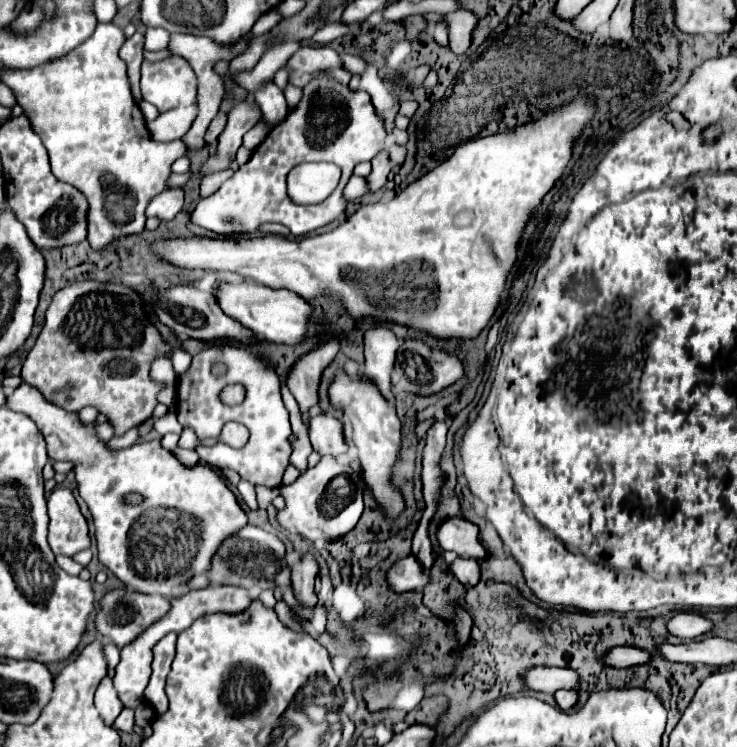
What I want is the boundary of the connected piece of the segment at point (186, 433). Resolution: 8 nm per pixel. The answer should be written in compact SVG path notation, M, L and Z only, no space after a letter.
M186 426L186 428L182 430L182 434L180 434L180 442L178 442L178 446L180 446L180 448L188 448L188 450L194 450L194 448L196 448L196 442L198 442L198 438L196 438L194 430Z

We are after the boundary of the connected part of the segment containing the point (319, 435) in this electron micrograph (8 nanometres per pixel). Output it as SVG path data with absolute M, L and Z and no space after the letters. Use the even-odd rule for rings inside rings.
M328 414L310 418L310 442L320 456L340 456L348 452L348 442L344 440L344 424Z

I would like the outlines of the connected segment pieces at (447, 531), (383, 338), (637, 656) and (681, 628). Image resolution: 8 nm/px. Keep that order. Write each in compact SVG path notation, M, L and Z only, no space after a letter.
M450 518L438 528L438 542L442 550L456 552L460 558L486 560L488 550L480 542L480 530L476 524L464 518Z
M374 328L364 334L364 376L378 386L382 396L392 404L392 372L396 364L398 338L388 328Z
M620 646L620 648L612 648L606 656L604 662L612 664L616 668L630 668L630 666L640 666L640 664L648 664L652 660L652 654L642 650L642 648L632 648L632 646Z
M680 612L668 622L668 630L674 636L680 636L684 640L700 638L706 632L710 632L712 628L714 628L712 620L708 620L706 616L702 616L698 612Z

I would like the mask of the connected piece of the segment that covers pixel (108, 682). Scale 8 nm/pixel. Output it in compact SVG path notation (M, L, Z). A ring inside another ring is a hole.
M104 678L100 682L100 688L96 690L96 698L94 698L96 710L100 712L102 720L106 726L112 726L114 720L118 718L118 714L122 712L122 704L116 696L116 690L112 686L112 678Z

